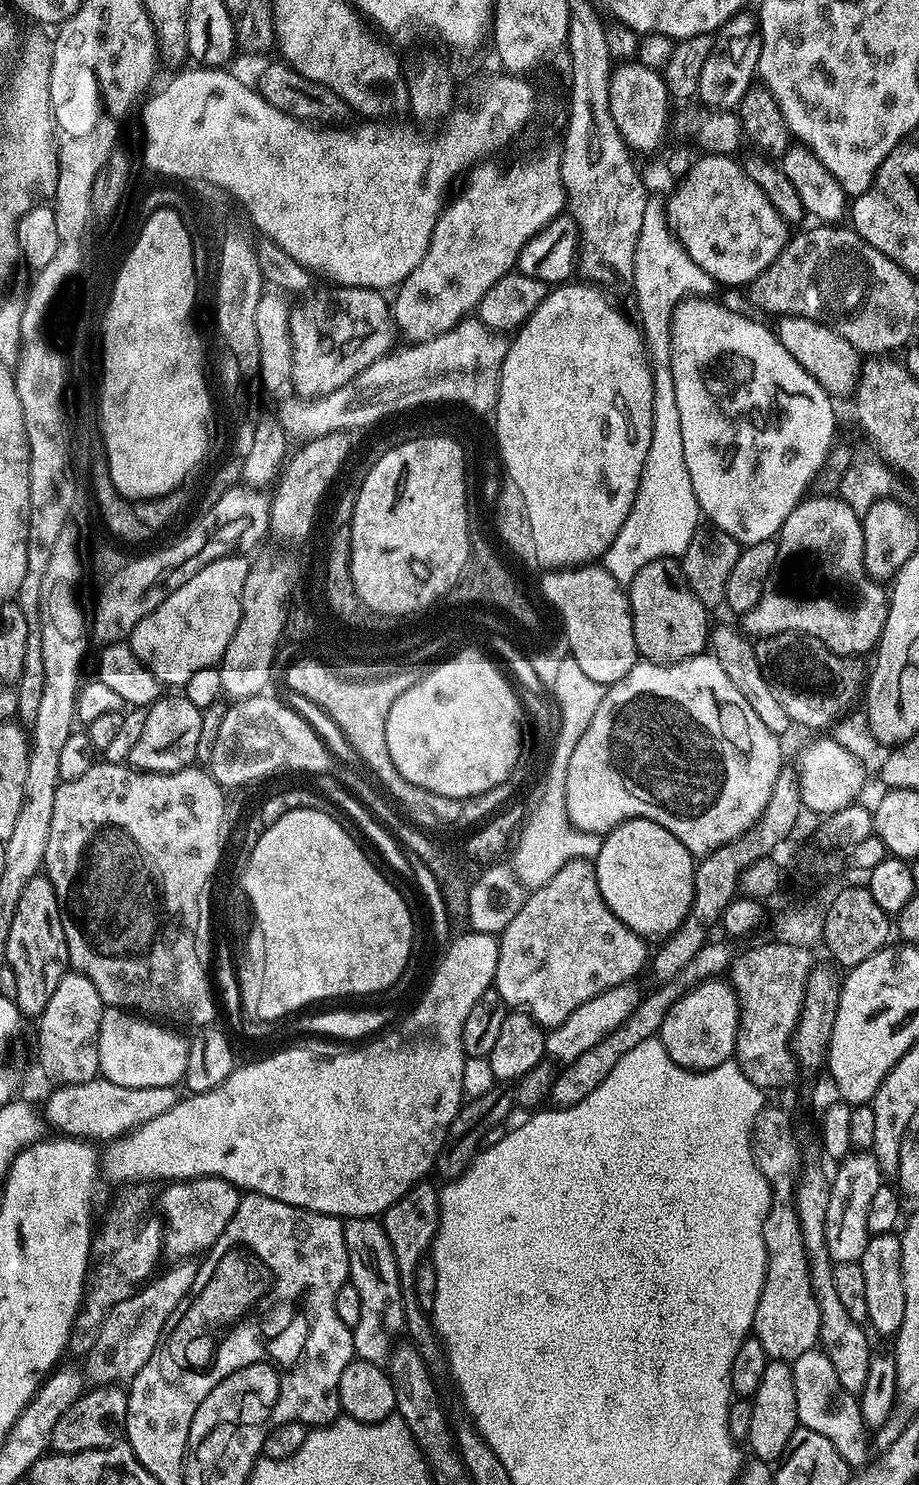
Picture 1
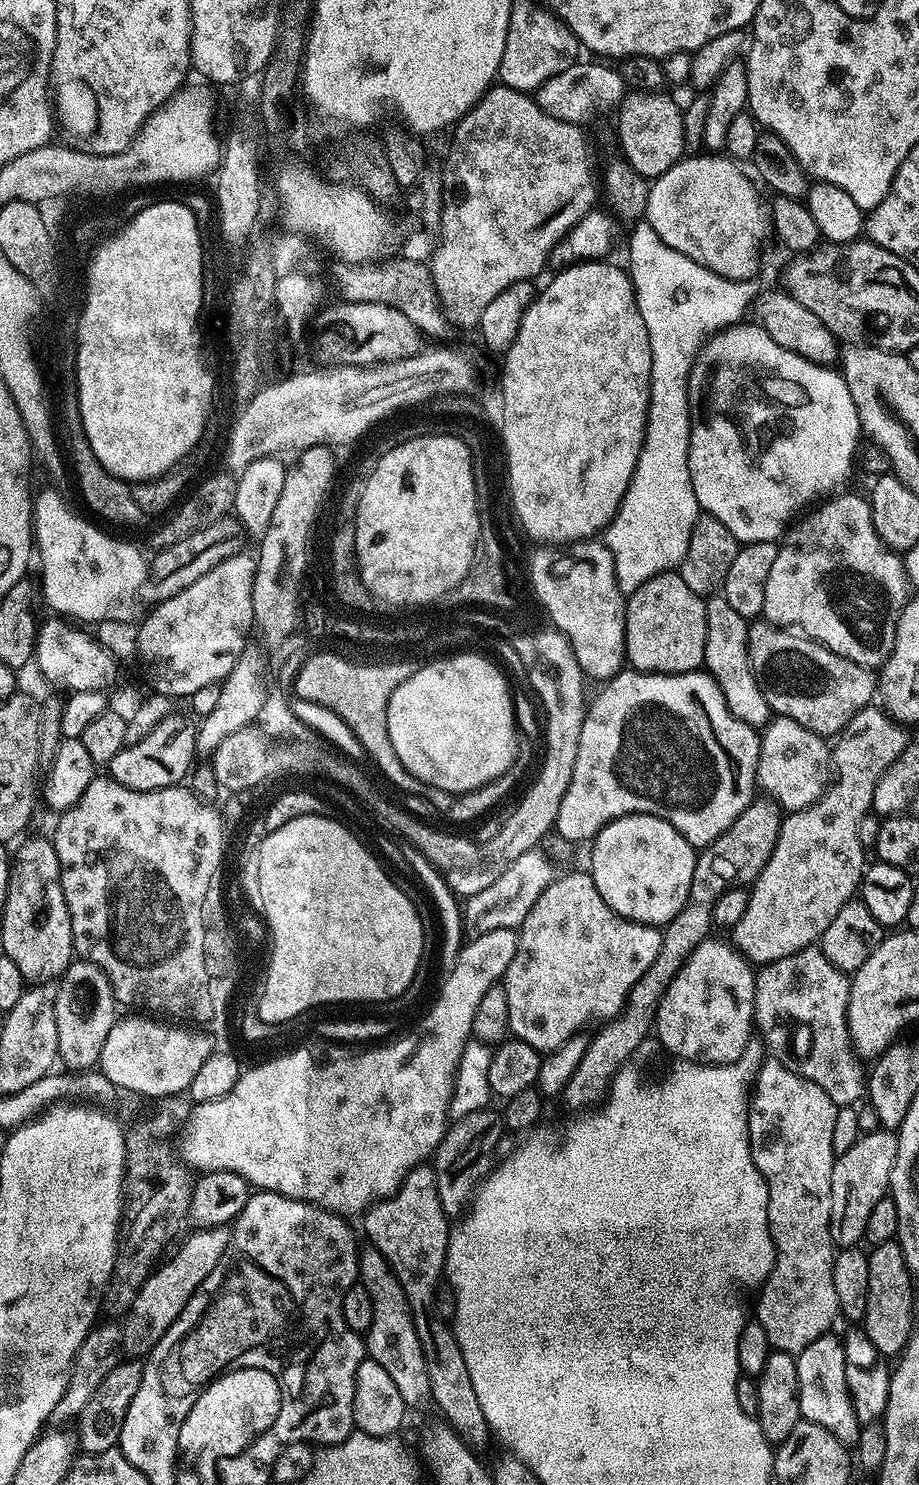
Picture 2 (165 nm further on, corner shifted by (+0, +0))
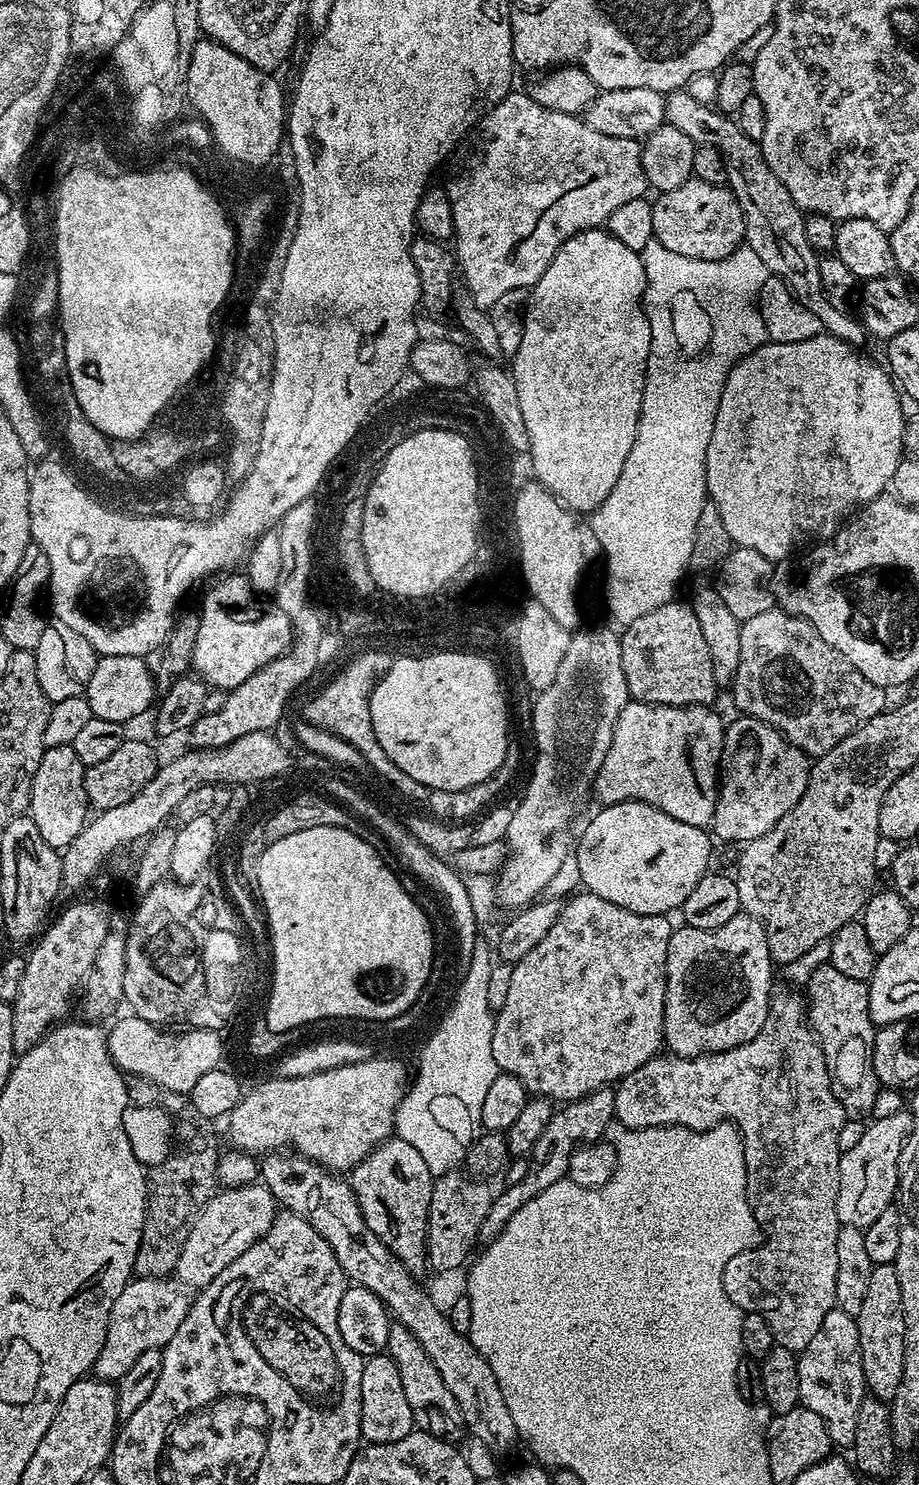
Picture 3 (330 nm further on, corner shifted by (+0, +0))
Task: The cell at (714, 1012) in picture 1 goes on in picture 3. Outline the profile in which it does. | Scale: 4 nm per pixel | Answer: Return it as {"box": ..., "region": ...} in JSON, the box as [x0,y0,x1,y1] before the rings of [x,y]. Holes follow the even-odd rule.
{"box":[664,911,774,1056],"region":[[[741,911],[730,922],[726,922],[717,928],[702,930],[701,928],[690,928],[687,926],[676,926],[672,929],[672,937],[666,946],[666,1002],[664,1003],[664,1044],[667,1051],[673,1056],[705,1056],[711,1052],[722,1050],[734,1050],[734,1046],[742,1046],[762,1030],[762,1022],[766,1022],[769,1003],[774,995],[772,988],[772,968],[774,961],[768,943],[766,942],[766,930],[758,918],[754,918],[749,912]]]}

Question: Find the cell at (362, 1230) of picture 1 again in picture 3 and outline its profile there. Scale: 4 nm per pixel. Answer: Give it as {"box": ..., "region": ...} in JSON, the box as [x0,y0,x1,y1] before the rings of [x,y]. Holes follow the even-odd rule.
{"box":[386,1322,462,1438],"region":[[[399,1322],[392,1324],[386,1355],[398,1366],[398,1378],[402,1378],[402,1391],[406,1394],[406,1402],[410,1402],[413,1425],[419,1431],[441,1438],[451,1437],[451,1432],[461,1431],[462,1417],[454,1394],[446,1390],[446,1382],[442,1382],[438,1366],[430,1362],[430,1354],[422,1350],[422,1342],[418,1342],[418,1338],[410,1334],[405,1324]]]}

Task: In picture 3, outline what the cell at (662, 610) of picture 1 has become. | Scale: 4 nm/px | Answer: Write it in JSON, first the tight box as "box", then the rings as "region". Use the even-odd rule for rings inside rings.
{"box":[619,598,718,708],"region":[[[673,598],[658,606],[658,610],[634,618],[634,622],[619,633],[619,638],[622,670],[633,701],[679,708],[713,703],[718,685],[710,662],[710,649],[702,635],[702,626],[698,626],[698,618],[694,618],[691,603],[679,604],[679,599]]]}

